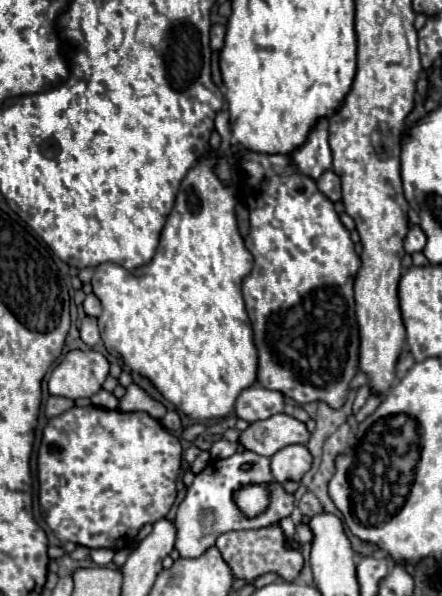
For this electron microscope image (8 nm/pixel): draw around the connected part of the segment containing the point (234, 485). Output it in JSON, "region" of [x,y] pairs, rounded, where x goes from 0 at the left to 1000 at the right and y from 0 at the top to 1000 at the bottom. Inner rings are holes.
{"region":[[[552,753],[548,760],[529,760],[525,767],[511,767],[511,770],[475,770],[471,784],[443,797],[439,810],[425,817],[416,841],[403,851],[403,861],[394,871],[403,881],[398,921],[407,924],[412,935],[452,935],[466,921],[475,921],[484,914],[493,898],[516,894],[516,891],[534,891],[534,888],[584,888],[584,884],[620,881],[638,867],[656,864],[661,854],[665,854],[665,834],[656,827],[647,827],[638,810],[629,810],[615,800],[606,767],[593,767],[584,760]],[[548,777],[570,777],[575,784],[566,790],[548,790],[543,787]],[[588,810],[606,814],[606,824],[611,824],[606,851],[584,867],[557,867],[543,857],[543,851],[534,847],[529,827],[548,814],[588,814]]]}

